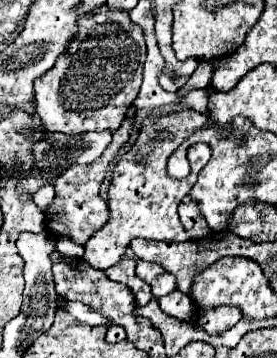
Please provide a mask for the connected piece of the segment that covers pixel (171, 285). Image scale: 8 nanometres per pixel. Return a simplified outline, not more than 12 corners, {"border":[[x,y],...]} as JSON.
{"border":[[139,260],[137,276],[155,298],[177,290],[175,276],[155,262]]}

